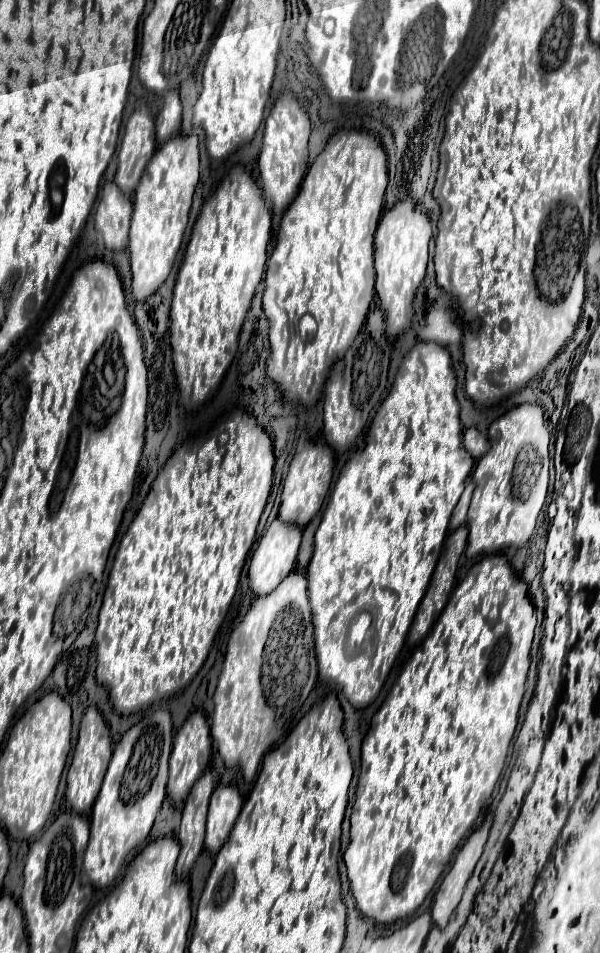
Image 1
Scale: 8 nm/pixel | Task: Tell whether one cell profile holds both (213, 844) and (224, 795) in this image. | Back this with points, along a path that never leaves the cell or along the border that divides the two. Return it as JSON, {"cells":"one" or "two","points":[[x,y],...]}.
{"cells":"one","points":[[217,830]]}

